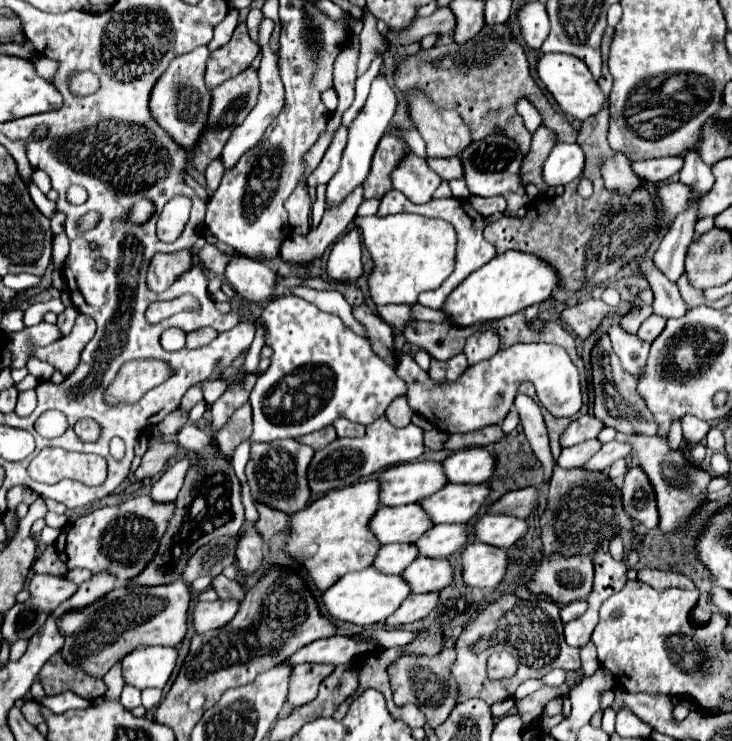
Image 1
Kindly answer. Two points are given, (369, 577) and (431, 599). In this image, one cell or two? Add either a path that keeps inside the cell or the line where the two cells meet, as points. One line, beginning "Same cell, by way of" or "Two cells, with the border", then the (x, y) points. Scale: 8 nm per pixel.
Two cells, with the border (385, 622), (388, 616), (396, 612), (404, 603), (404, 600), (407, 600), (408, 596), (411, 596), (413, 593)

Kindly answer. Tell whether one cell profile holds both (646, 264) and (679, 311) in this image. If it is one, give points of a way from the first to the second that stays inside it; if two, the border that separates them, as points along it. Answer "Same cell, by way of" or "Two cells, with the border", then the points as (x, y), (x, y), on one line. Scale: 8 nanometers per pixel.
Same cell, by way of (672, 309)

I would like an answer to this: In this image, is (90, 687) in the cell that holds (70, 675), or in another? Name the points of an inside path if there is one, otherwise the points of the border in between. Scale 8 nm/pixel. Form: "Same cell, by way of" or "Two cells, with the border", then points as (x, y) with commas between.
Same cell, by way of (79, 686)

